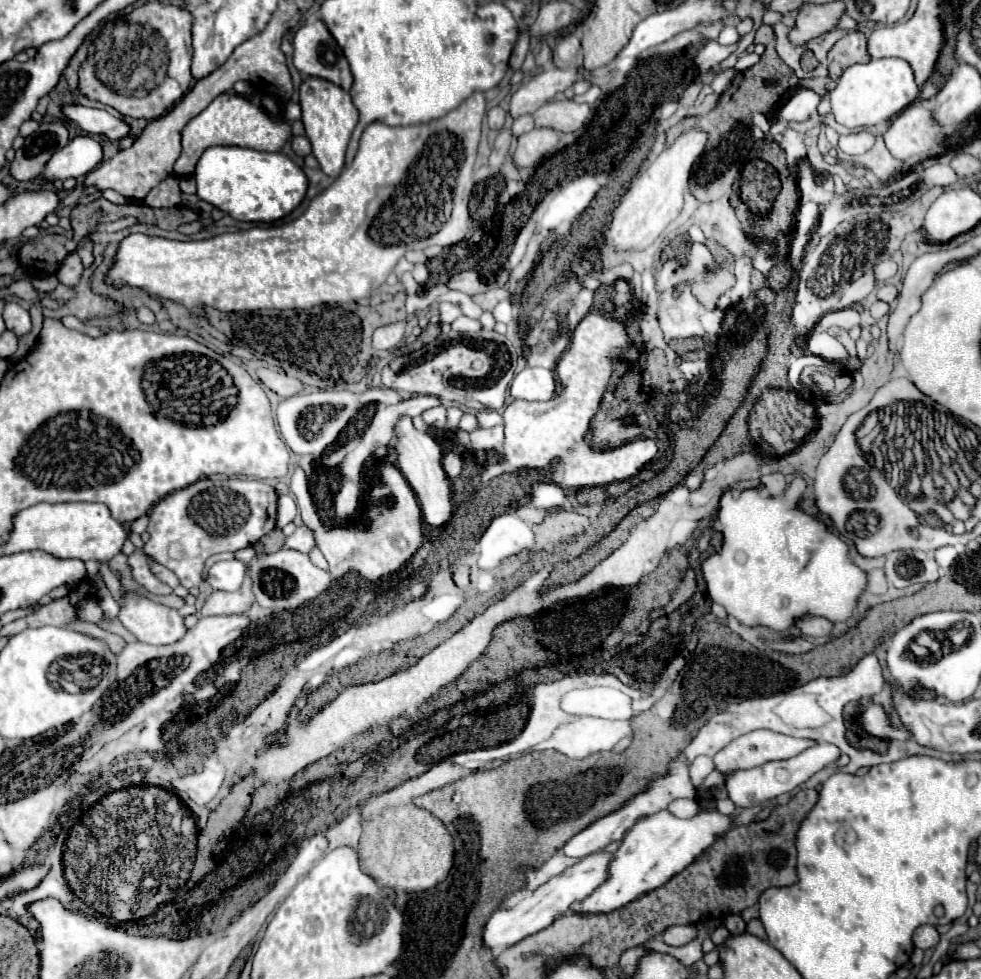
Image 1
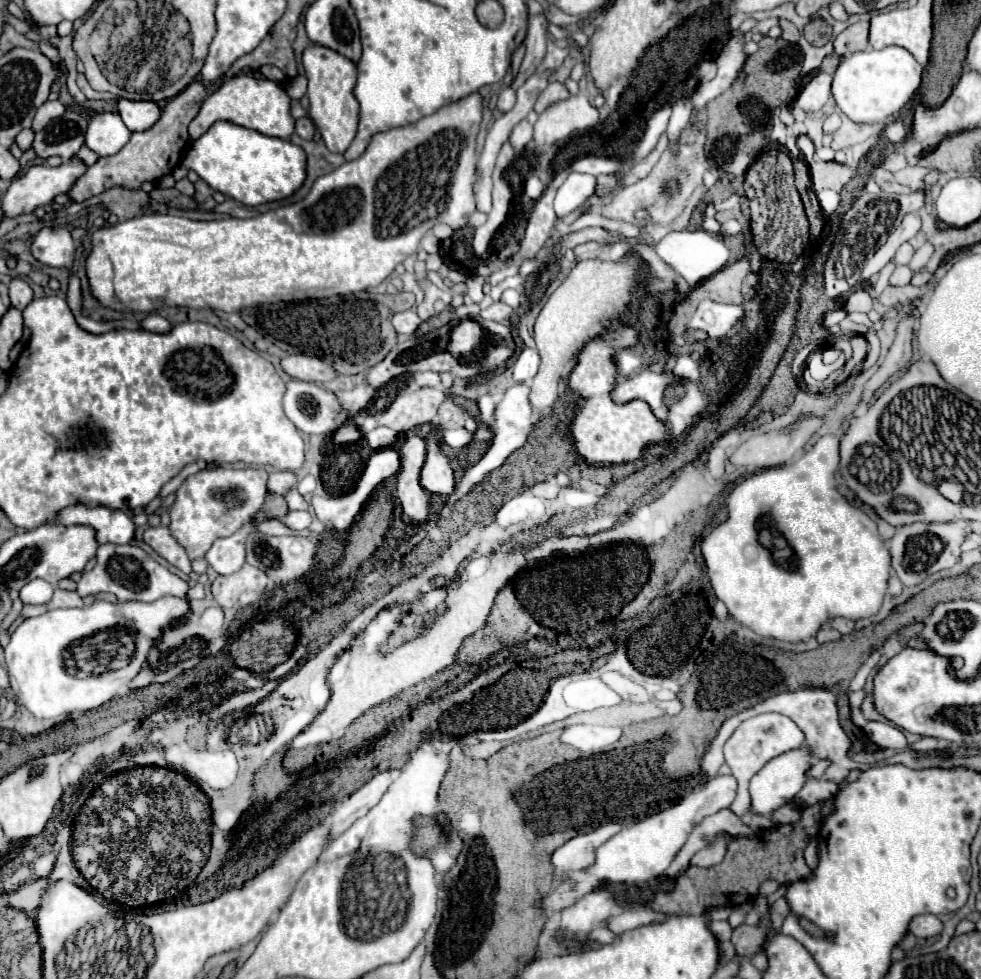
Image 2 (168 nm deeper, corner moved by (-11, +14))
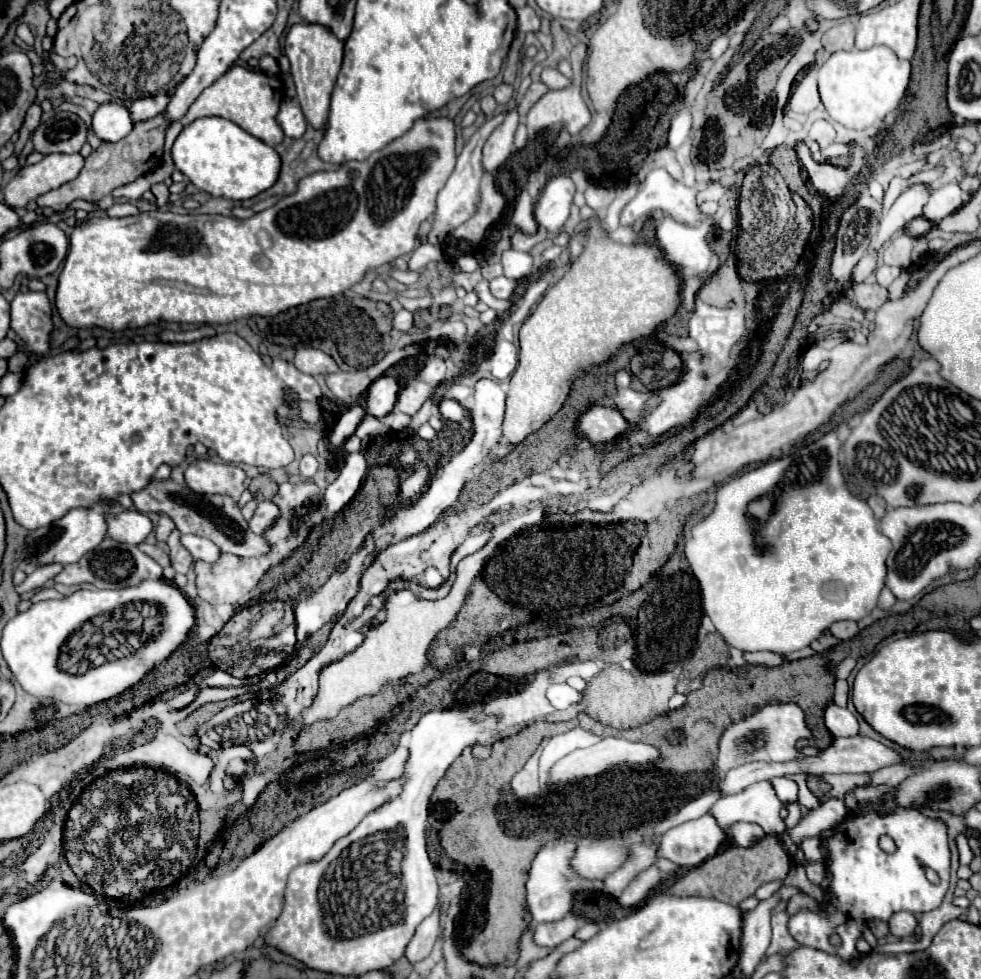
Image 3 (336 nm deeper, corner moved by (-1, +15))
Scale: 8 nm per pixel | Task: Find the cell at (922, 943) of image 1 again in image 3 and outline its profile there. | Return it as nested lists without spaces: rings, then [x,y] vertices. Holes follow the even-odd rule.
[[[896,912],[896,914],[890,918],[888,926],[890,926],[890,932],[892,932],[894,936],[906,938],[906,936],[912,936],[912,934],[914,934],[914,930],[916,930],[916,926],[918,926],[918,920],[916,920],[916,916],[910,914],[910,912]]]

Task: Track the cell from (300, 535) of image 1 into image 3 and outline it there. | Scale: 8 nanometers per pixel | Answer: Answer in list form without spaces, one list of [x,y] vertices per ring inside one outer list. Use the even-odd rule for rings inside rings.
[[[260,502],[254,518],[250,520],[250,528],[252,528],[254,532],[262,534],[262,532],[266,532],[268,528],[272,528],[278,518],[280,518],[280,508],[278,508],[274,502]]]

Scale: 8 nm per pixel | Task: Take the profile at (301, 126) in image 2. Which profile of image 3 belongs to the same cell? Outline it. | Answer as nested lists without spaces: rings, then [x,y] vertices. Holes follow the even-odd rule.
[[[286,100],[278,112],[278,124],[282,126],[284,134],[290,138],[300,138],[306,132],[306,120],[302,110],[294,104],[294,100]]]

